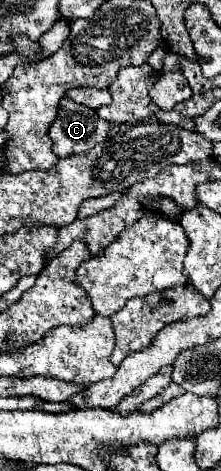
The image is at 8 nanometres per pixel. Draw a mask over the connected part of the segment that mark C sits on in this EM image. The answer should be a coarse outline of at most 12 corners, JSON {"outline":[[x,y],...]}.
{"outline":[[62,98],[48,136],[68,158],[104,142],[108,122]]}

